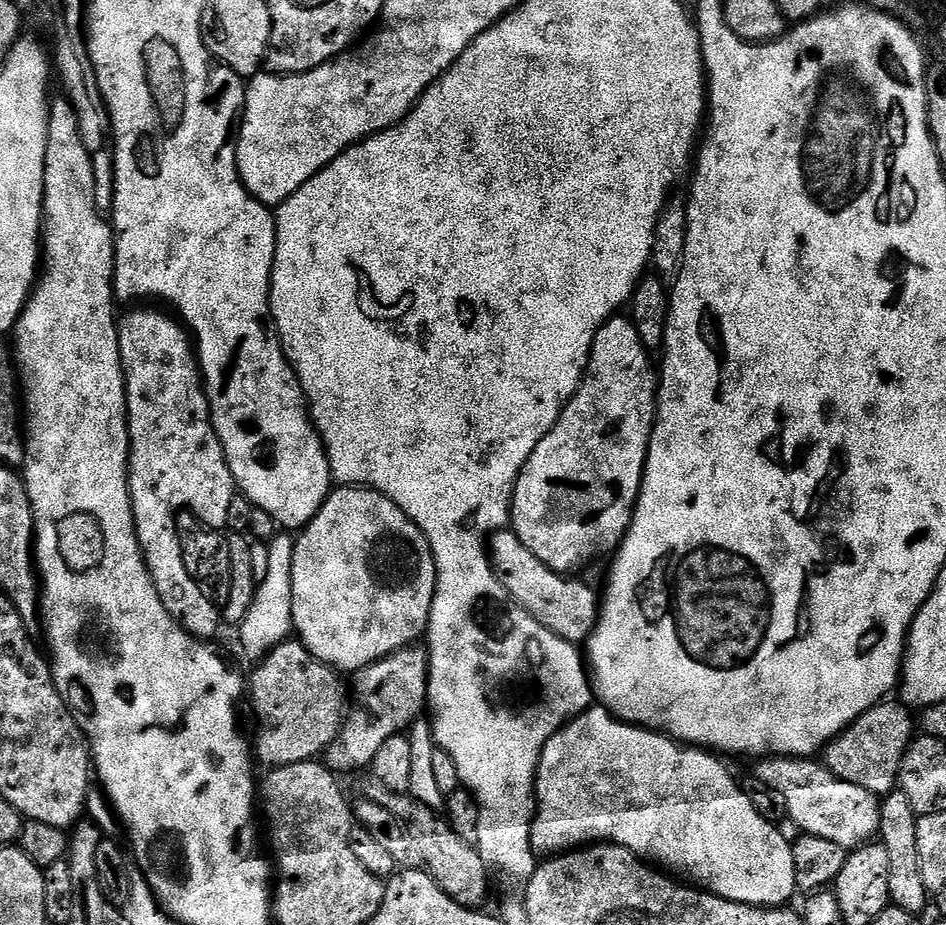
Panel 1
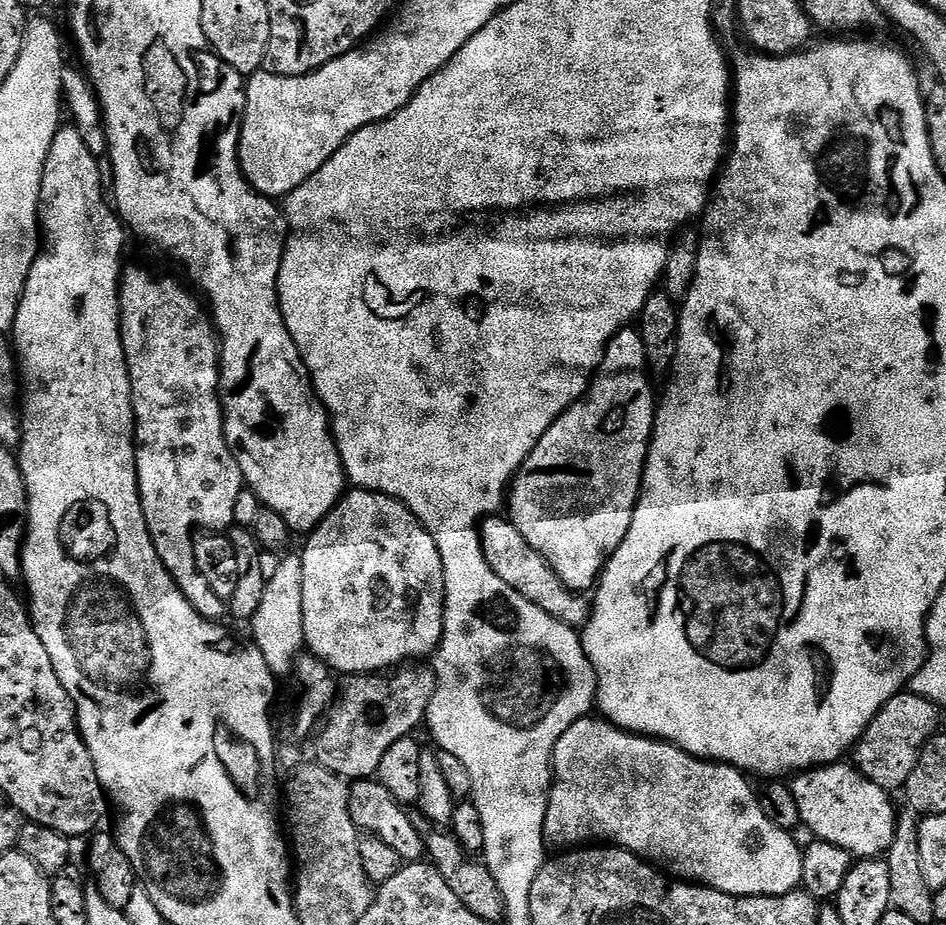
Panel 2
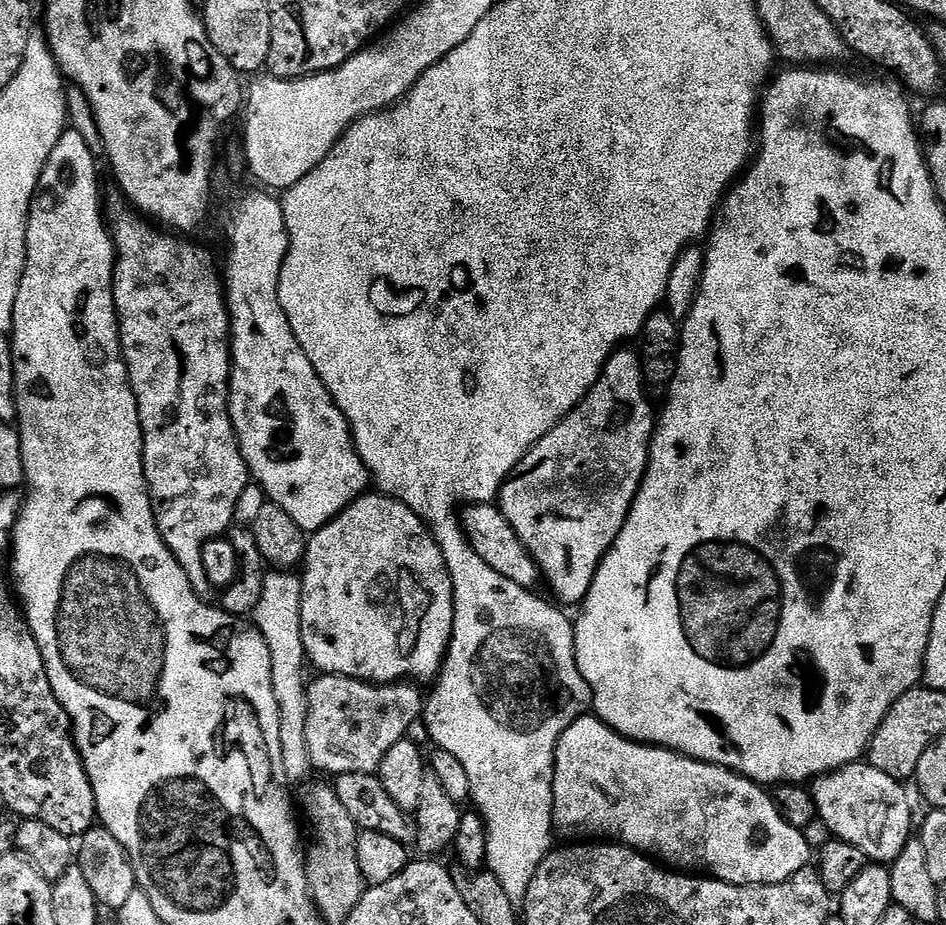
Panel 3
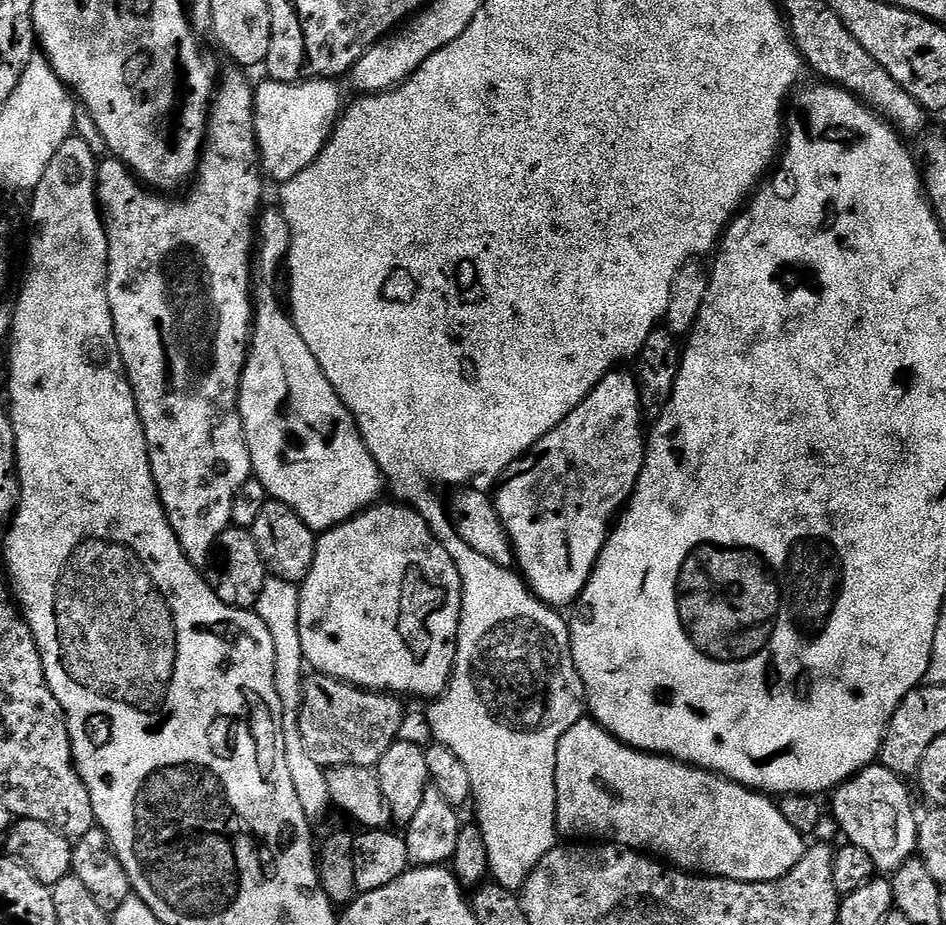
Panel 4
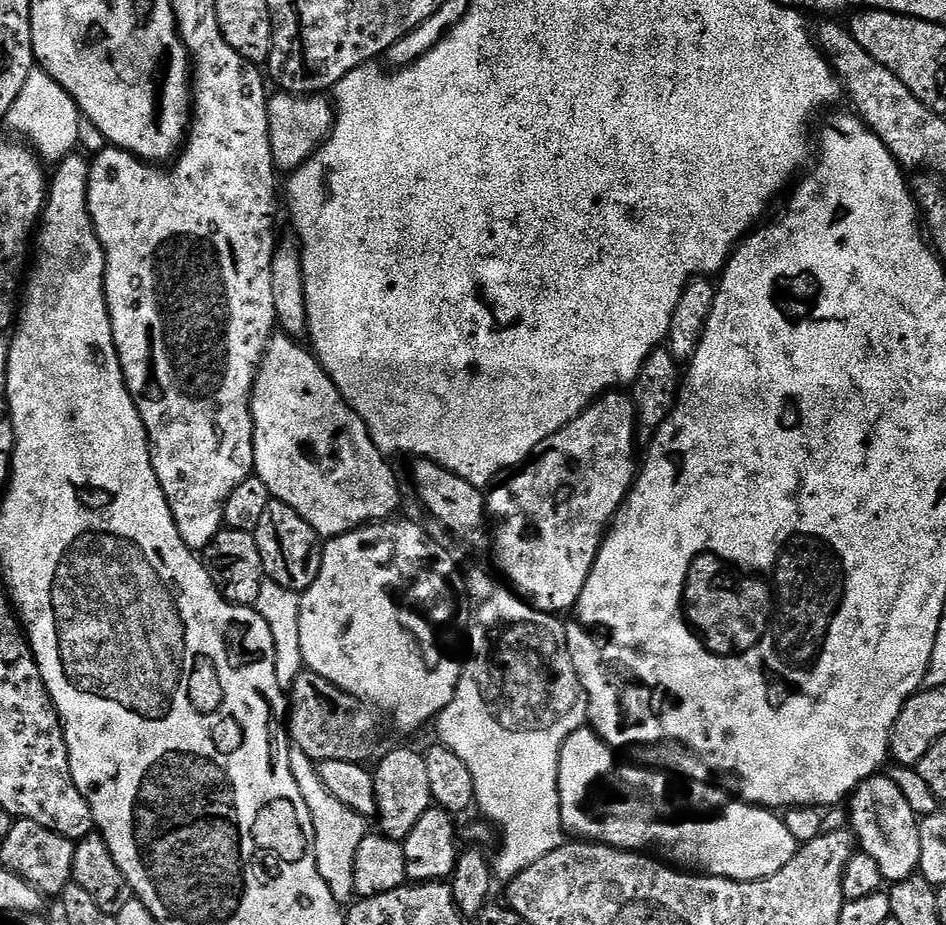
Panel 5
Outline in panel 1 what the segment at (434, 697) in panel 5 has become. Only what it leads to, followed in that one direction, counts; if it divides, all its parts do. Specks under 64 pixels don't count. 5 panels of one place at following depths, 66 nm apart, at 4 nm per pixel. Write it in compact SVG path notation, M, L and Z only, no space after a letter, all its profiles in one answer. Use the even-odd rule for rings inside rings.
M340 486L328 493L328 501L324 503L318 510L316 517L302 529L302 531L295 537L296 549L294 550L294 562L292 563L292 626L295 635L298 637L300 643L305 644L312 654L318 658L323 664L329 664L332 668L339 670L344 674L355 674L360 668L370 666L374 662L378 662L382 658L386 658L390 654L394 654L399 648L407 648L415 645L416 640L425 635L428 631L428 621L430 612L432 610L432 603L434 602L434 594L436 593L436 560L432 557L432 542L429 540L427 533L418 527L418 525L401 510L401 508L394 503L390 498L386 498L381 492L376 492L373 488L366 488L363 486Z

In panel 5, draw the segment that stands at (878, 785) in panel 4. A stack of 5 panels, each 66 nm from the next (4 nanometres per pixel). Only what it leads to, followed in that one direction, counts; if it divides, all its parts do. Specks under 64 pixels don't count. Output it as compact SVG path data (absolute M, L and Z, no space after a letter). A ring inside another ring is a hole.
M886 774L867 779L849 797L850 823L857 843L878 863L887 883L906 881L919 871L921 832L919 817L912 810L898 784Z

